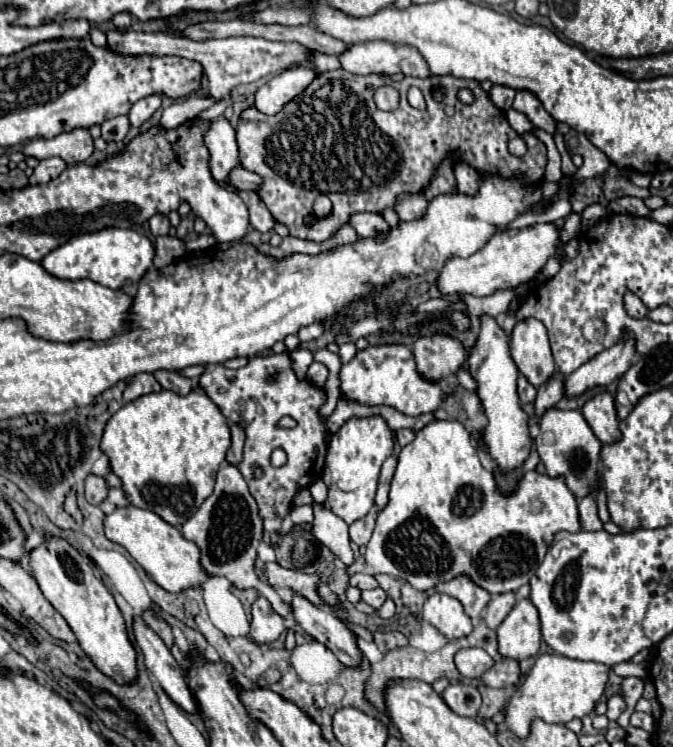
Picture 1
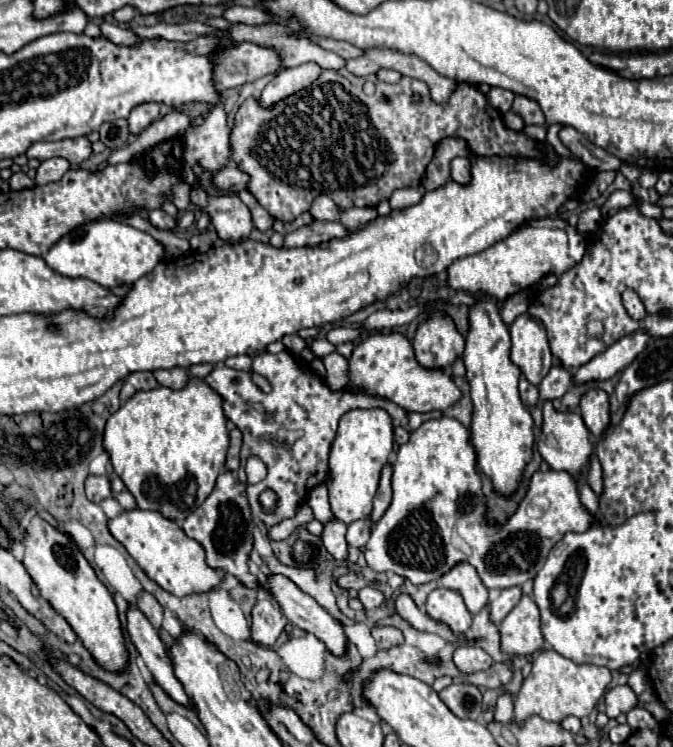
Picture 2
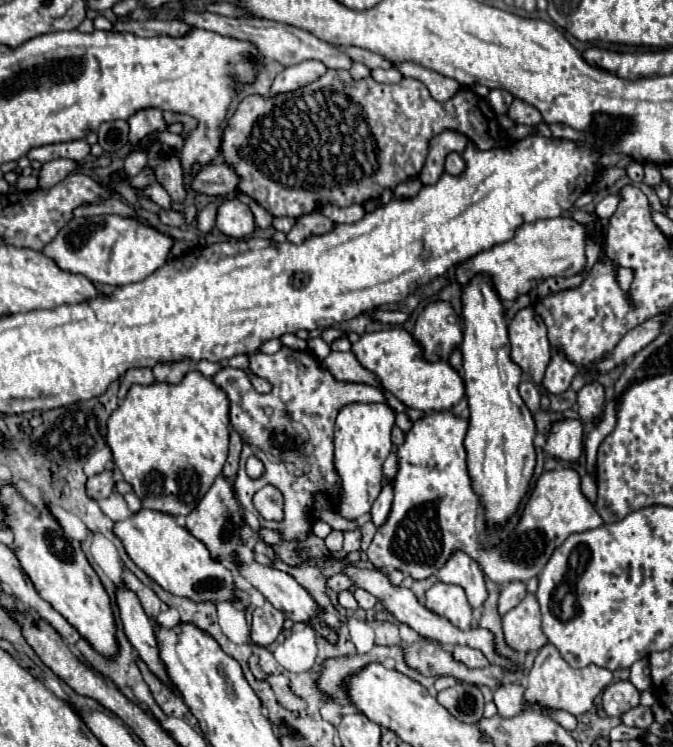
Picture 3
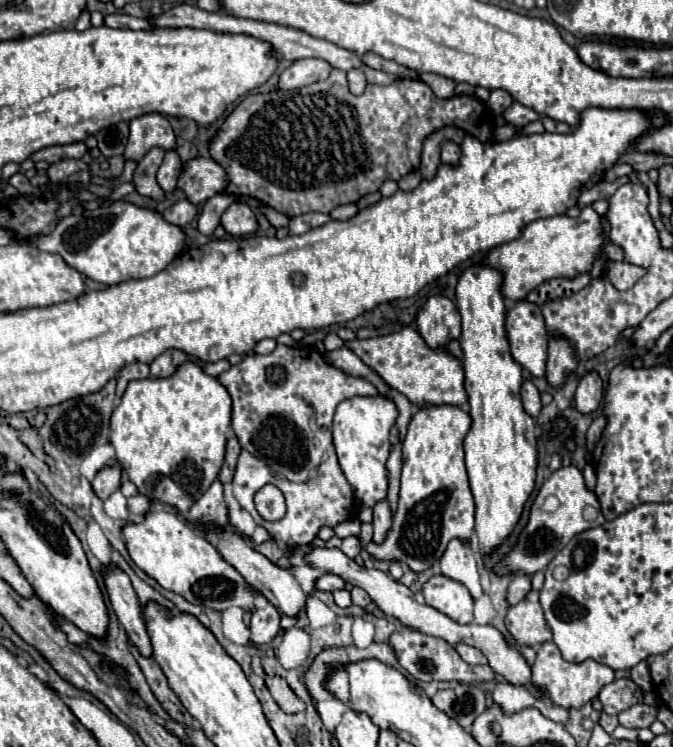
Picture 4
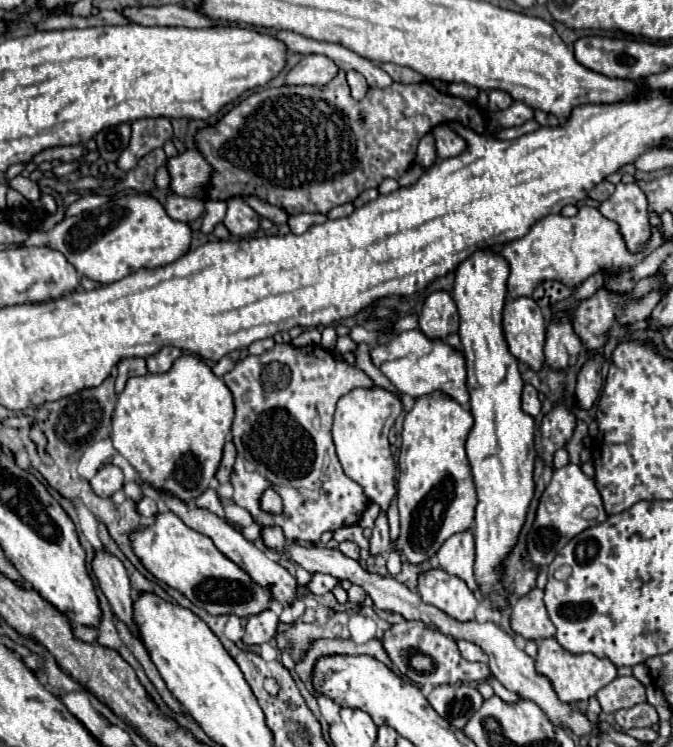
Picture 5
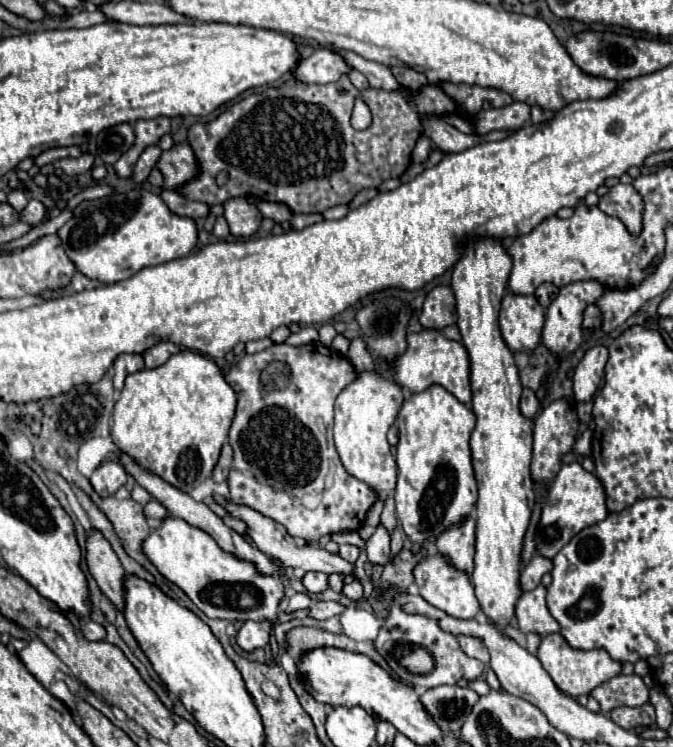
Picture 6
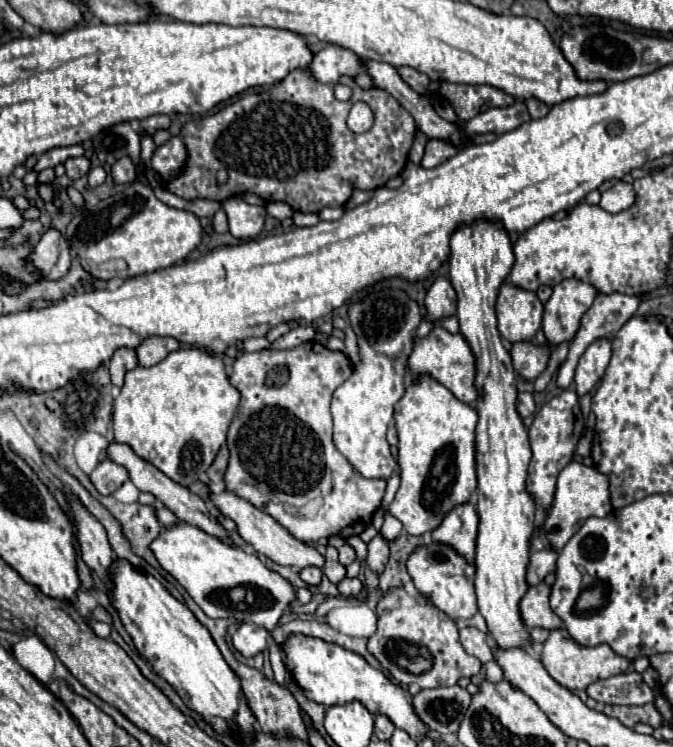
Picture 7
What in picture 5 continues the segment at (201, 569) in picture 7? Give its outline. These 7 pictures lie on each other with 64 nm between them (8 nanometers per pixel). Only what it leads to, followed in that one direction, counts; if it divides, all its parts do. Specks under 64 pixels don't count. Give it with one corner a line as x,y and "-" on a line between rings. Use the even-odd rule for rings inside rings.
158,514
152,526
132,532
130,538
134,554
156,578
180,590
192,604
204,608
208,614
248,618
270,608
272,594
268,588
256,584
248,572
228,560
208,536
188,528
176,514

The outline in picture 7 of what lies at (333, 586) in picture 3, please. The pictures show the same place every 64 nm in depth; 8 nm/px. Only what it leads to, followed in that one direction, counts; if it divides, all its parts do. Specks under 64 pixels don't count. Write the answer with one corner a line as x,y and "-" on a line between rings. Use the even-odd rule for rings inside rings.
308,566
308,568
302,568
300,570
300,578
308,584
308,586
314,586
314,584
320,584
320,578
322,578
322,570
316,568
316,566

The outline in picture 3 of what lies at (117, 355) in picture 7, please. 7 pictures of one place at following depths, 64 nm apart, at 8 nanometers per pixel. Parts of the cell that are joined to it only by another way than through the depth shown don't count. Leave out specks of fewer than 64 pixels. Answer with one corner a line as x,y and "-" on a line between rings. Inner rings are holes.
130,368
120,380
118,398
124,398
132,384
152,384
152,382
154,382
154,376
152,376
150,368

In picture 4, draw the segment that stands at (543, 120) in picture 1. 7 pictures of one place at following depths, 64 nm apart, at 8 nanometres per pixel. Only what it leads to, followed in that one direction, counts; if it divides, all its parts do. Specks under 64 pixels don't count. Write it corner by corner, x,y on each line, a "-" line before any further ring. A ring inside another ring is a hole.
514,102
514,104
504,112
504,120
506,120
506,124
516,126
516,128
520,128
520,126
532,122
532,120
538,120
538,118
540,118
540,116
538,116
532,108
526,108
526,106
518,104
518,102

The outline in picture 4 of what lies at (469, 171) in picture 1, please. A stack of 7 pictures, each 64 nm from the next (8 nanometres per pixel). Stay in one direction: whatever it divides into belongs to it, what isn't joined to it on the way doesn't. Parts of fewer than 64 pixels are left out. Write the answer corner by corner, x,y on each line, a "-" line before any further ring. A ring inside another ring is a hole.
444,140
440,154
442,154
444,164
456,164
460,158
460,146
452,144
452,140

